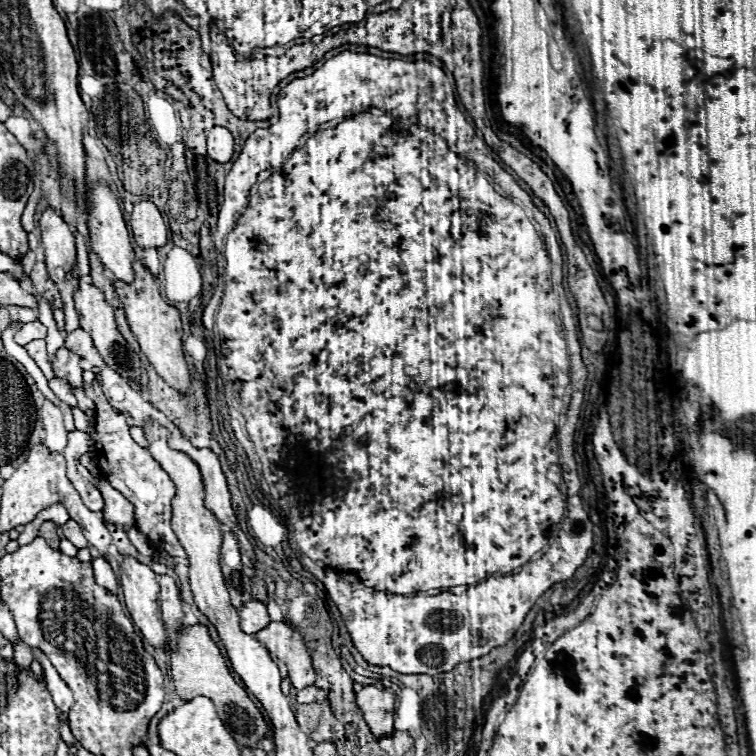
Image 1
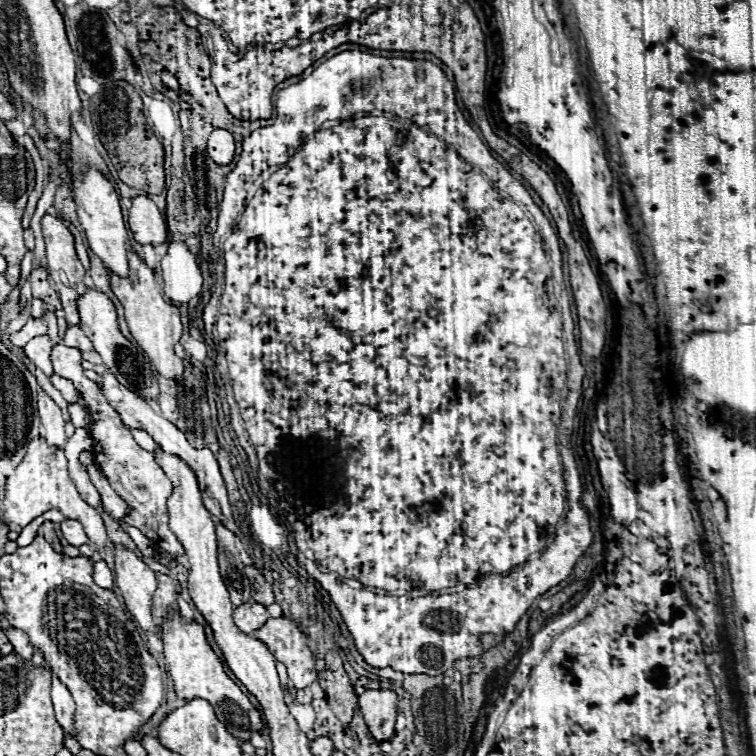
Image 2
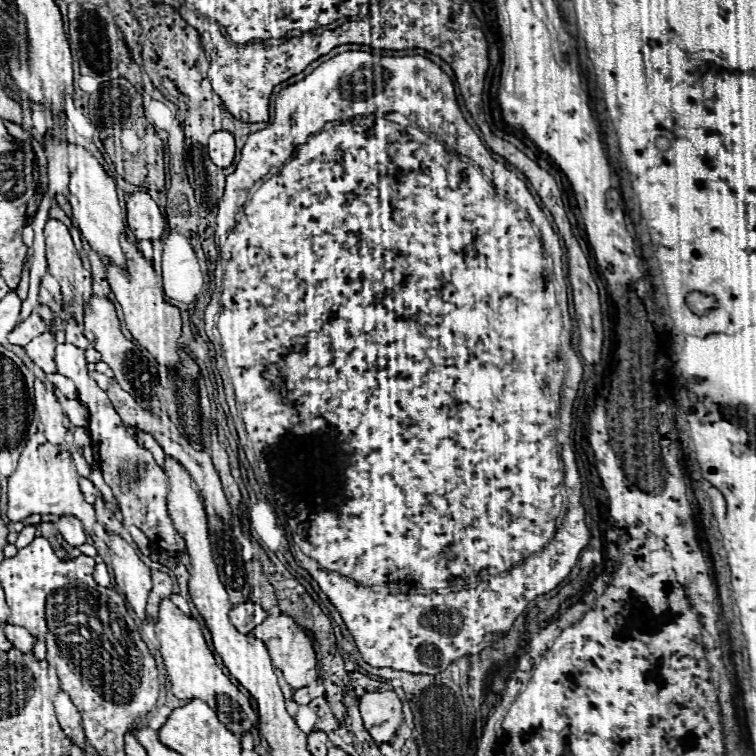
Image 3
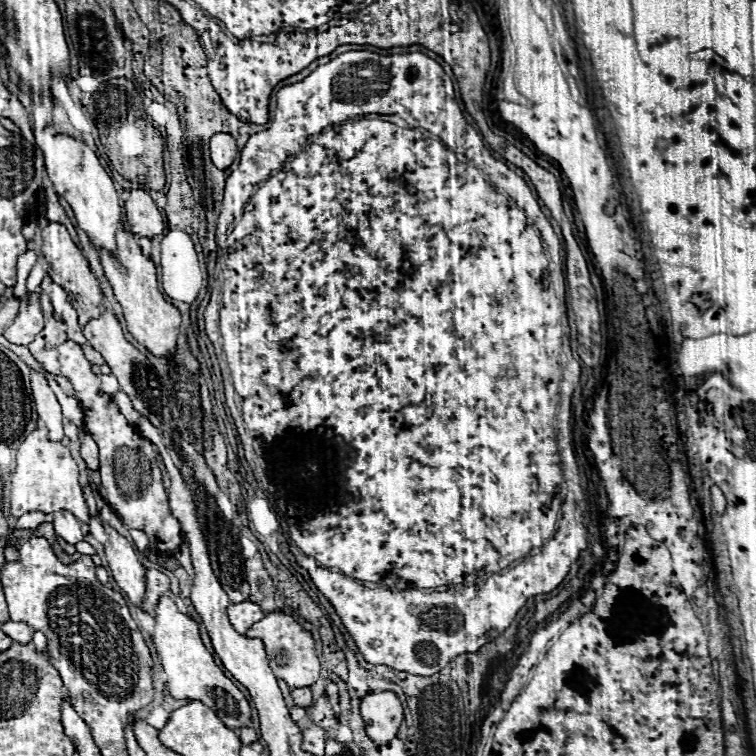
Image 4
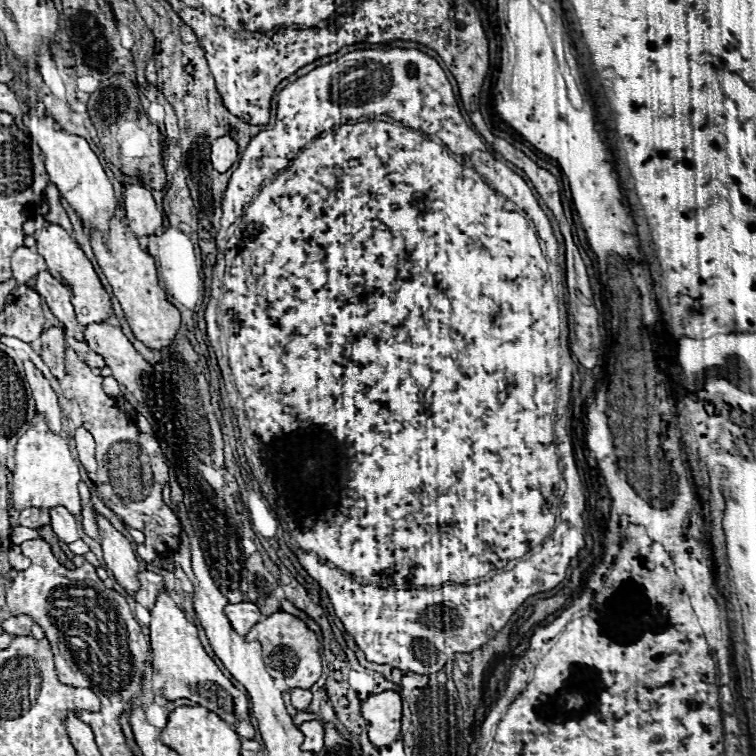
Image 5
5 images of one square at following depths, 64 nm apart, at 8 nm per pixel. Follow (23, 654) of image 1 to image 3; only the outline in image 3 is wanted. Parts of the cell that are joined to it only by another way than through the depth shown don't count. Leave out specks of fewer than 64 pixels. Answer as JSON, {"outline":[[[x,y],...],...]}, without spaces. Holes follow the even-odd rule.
{"outline":[[[6,624],[4,626],[4,634],[8,640],[12,640],[12,644],[16,648],[20,648],[22,652],[30,652],[32,650],[32,644],[34,644],[34,636],[22,628],[22,626],[14,626],[14,624]]]}

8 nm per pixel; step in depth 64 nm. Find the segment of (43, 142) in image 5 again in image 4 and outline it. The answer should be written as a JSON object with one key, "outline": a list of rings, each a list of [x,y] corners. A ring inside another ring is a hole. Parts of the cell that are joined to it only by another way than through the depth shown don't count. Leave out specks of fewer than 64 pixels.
{"outline":[[[52,128],[34,130],[34,138],[36,138],[36,146],[44,152],[48,177],[54,182],[58,195],[66,198],[66,202],[72,206],[78,226],[88,234],[88,238],[94,246],[114,252],[116,250],[114,232],[120,226],[122,212],[120,212],[114,184],[112,184],[110,176],[106,174],[106,170],[102,168],[96,154],[88,148],[86,142],[64,136],[64,134],[54,134]]]}

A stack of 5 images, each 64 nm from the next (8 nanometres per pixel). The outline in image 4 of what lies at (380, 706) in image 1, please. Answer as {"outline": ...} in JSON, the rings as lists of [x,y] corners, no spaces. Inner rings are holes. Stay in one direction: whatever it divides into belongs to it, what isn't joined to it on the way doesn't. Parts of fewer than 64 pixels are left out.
{"outline":[[[376,692],[362,698],[360,704],[366,732],[378,744],[388,744],[396,738],[402,724],[402,702],[394,692]]]}

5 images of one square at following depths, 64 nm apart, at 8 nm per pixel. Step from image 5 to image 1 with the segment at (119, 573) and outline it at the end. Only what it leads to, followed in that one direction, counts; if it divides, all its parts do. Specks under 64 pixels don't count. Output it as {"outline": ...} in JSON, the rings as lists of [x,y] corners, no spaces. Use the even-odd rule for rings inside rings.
{"outline":[[[124,556],[120,562],[120,584],[134,626],[140,628],[152,646],[168,648],[166,628],[158,612],[160,586],[156,582],[156,574],[136,558]]]}

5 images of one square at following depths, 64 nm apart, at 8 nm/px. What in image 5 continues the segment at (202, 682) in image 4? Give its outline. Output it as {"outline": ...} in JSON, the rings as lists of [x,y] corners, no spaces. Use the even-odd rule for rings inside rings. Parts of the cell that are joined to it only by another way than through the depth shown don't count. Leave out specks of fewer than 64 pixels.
{"outline":[[[160,592],[156,598],[156,606],[150,610],[150,644],[152,644],[152,668],[156,674],[164,678],[164,698],[178,700],[188,698],[210,712],[218,714],[224,722],[234,724],[238,720],[248,718],[248,700],[246,696],[220,672],[214,660],[204,652],[198,630],[192,622],[184,618],[184,612],[176,606],[176,602]]]}

